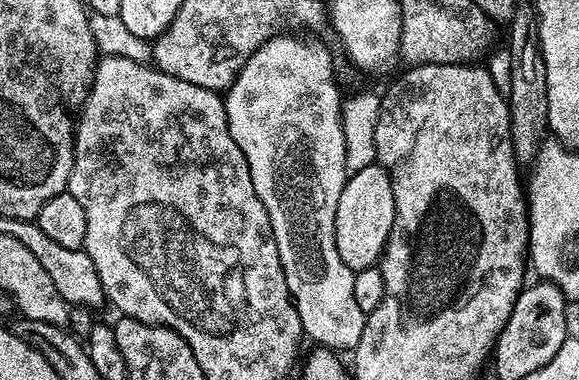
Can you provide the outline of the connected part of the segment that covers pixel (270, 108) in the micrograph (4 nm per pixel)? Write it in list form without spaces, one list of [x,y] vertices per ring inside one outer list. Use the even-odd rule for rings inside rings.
[[[280,33],[265,41],[245,61],[245,65],[239,68],[237,77],[232,81],[231,86],[225,92],[223,105],[227,114],[227,128],[237,141],[237,149],[245,153],[245,161],[249,161],[249,177],[253,177],[253,189],[257,189],[257,197],[261,197],[261,205],[265,205],[265,213],[269,213],[269,225],[273,237],[277,241],[277,253],[281,257],[281,269],[285,273],[287,288],[291,294],[291,301],[294,303],[297,313],[301,317],[303,334],[308,340],[312,339],[312,344],[320,347],[327,347],[336,353],[354,352],[355,347],[361,341],[361,333],[365,329],[367,320],[361,305],[357,305],[356,298],[353,297],[353,281],[355,272],[341,261],[341,253],[337,253],[337,243],[335,241],[335,217],[337,215],[337,200],[341,197],[341,189],[347,184],[349,174],[345,165],[345,133],[341,125],[341,113],[343,112],[343,99],[339,95],[339,87],[335,84],[335,71],[331,68],[331,59],[327,56],[327,51],[319,43],[314,43],[311,39],[298,39],[295,33]]]

